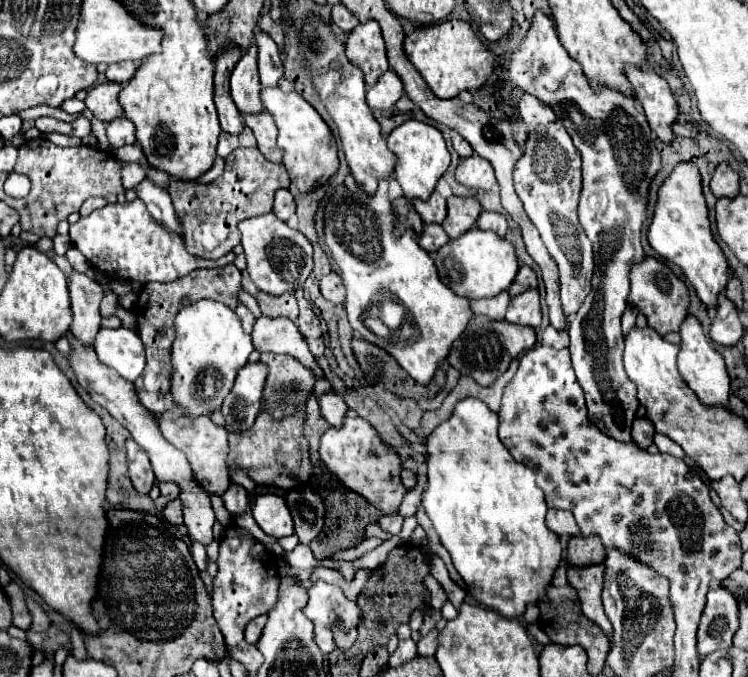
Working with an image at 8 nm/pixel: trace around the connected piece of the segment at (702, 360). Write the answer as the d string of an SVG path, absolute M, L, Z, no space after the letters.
M688 315L684 323L680 325L680 353L678 353L678 369L684 377L684 381L692 387L692 391L698 395L702 403L708 405L724 405L728 407L728 395L730 395L730 377L724 365L722 355L712 347L710 339L704 335L700 321L694 315Z

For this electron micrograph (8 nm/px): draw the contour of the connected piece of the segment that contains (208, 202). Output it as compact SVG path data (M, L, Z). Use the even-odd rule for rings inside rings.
M234 149L226 157L224 173L218 179L214 179L212 183L170 181L168 193L172 197L176 217L180 219L180 225L184 227L182 239L184 239L184 245L186 245L188 253L192 253L196 257L204 257L204 259L220 259L222 255L230 253L240 243L238 223L244 221L244 219L250 219L250 217L270 213L276 189L288 187L288 185L290 185L290 179L288 179L286 169L282 165L276 165L276 163L270 163L268 159L264 159L264 155L260 155L258 149Z

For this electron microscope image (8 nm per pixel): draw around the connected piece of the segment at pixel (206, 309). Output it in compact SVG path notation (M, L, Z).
M202 299L198 303L184 307L176 315L174 327L176 327L176 339L174 339L174 345L170 351L170 357L172 357L170 391L172 391L174 403L186 411L186 417L194 419L200 415L210 415L222 407L222 401L226 399L226 395L230 393L230 389L234 385L238 369L244 367L244 363L248 361L248 355L254 351L252 337L242 331L240 317L232 309L228 309L224 303L212 301L212 299Z

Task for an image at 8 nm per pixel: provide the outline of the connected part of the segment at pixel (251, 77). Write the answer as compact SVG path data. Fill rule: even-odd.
M252 43L244 51L240 63L234 67L230 77L230 87L232 87L232 99L242 113L264 111L260 101L262 85L256 71L256 43Z

